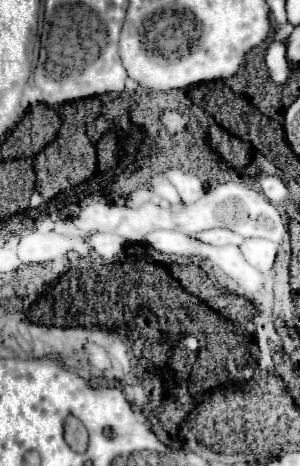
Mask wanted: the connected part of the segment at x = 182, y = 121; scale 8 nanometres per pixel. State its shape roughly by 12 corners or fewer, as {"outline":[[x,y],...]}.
{"outline":[[173,109],[161,111],[161,123],[169,137],[181,133],[189,119]]}

